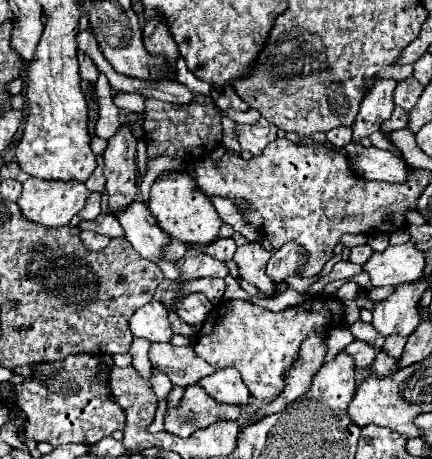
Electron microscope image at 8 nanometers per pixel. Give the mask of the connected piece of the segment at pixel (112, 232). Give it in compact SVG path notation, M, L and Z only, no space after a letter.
M100 214L96 220L84 220L78 224L80 230L92 230L98 234L106 234L110 238L120 238L122 236L122 226L116 222L114 214Z

